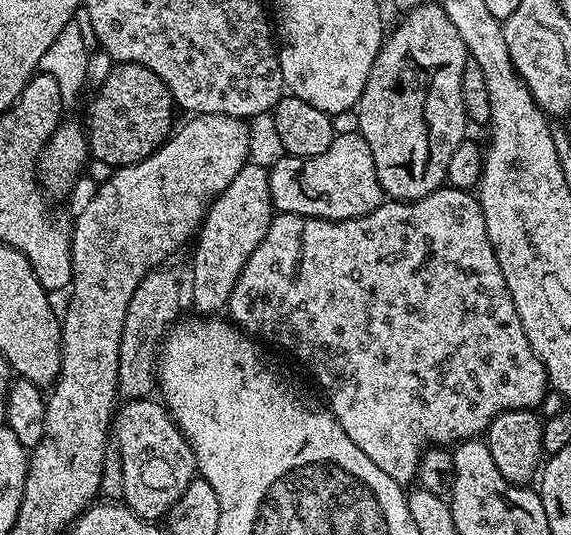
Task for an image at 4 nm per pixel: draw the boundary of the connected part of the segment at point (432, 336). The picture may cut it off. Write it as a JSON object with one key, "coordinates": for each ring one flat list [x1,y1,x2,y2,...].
{"coordinates":[[443,187,419,201,386,199,376,211,368,211,368,215,347,221,278,213,268,227,268,235,260,239,260,247,252,251,248,263,244,263,244,271,240,271,240,279,236,279,236,287,228,302,228,317,243,333,291,349,298,356,299,363,307,365,311,375,322,384,328,408,340,427,344,427,344,435,348,435,348,439,352,439,352,443,356,443,356,447,360,447,360,451,364,451,364,455,368,455,388,479,399,483,413,482,417,478,418,458,424,447,450,447,460,441,481,438,496,415,509,409,533,410,541,406,548,392,546,368,532,351,528,335,524,335,508,283,504,283,504,271,500,271,496,251,488,239,488,227,484,227,478,198,465,189]]}

